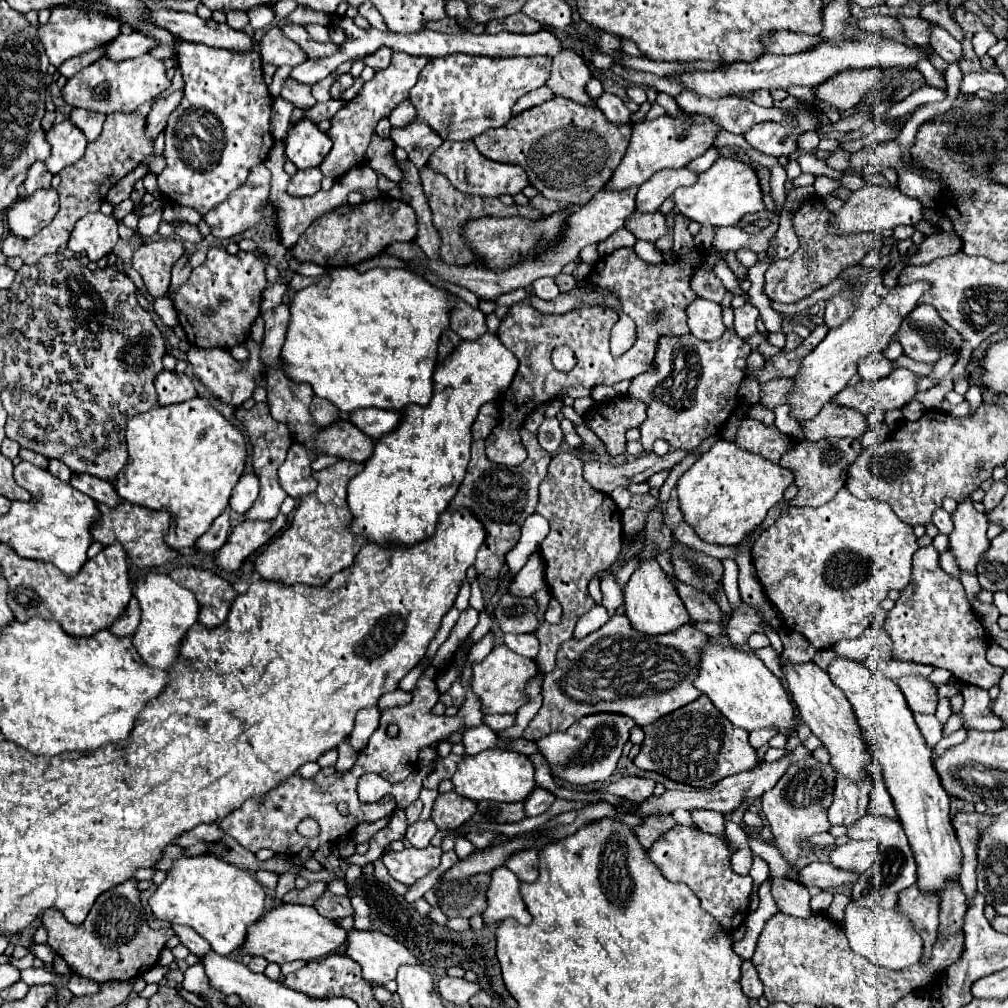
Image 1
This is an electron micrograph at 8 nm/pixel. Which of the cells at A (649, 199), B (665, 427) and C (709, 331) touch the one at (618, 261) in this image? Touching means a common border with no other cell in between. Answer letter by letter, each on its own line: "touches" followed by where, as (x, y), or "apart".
A: apart
B: touches (656, 351)
C: touches (686, 314)

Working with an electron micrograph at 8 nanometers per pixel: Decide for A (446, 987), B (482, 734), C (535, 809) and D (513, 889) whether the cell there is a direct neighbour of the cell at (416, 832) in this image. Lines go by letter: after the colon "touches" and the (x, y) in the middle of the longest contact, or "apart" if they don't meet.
A: apart
B: apart
C: apart
D: apart

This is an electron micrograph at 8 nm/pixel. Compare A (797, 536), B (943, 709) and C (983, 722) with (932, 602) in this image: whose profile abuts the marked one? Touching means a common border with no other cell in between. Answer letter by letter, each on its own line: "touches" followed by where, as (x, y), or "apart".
A: touches (888, 635)
B: apart
C: touches (977, 686)

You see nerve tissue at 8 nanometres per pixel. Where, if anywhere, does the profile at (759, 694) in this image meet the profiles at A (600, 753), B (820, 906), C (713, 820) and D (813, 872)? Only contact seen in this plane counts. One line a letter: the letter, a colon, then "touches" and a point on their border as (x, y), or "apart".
A: apart
B: apart
C: apart
D: apart

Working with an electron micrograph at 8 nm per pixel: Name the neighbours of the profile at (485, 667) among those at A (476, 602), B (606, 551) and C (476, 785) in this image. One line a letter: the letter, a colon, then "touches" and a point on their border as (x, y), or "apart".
A: apart
B: touches (536, 666)
C: apart

